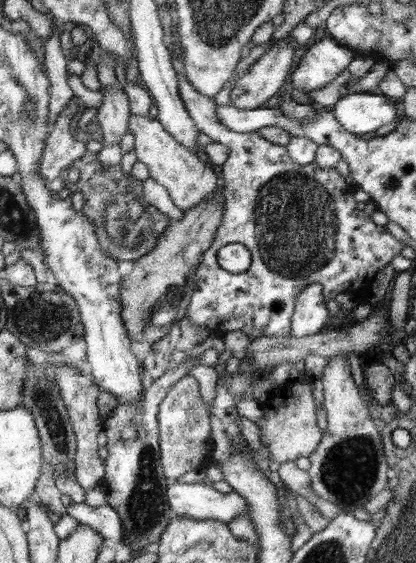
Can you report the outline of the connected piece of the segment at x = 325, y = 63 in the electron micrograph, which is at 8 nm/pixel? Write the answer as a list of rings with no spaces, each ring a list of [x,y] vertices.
[[[325,36],[308,48],[292,75],[292,87],[303,92],[319,91],[334,83],[355,61],[354,51]]]

